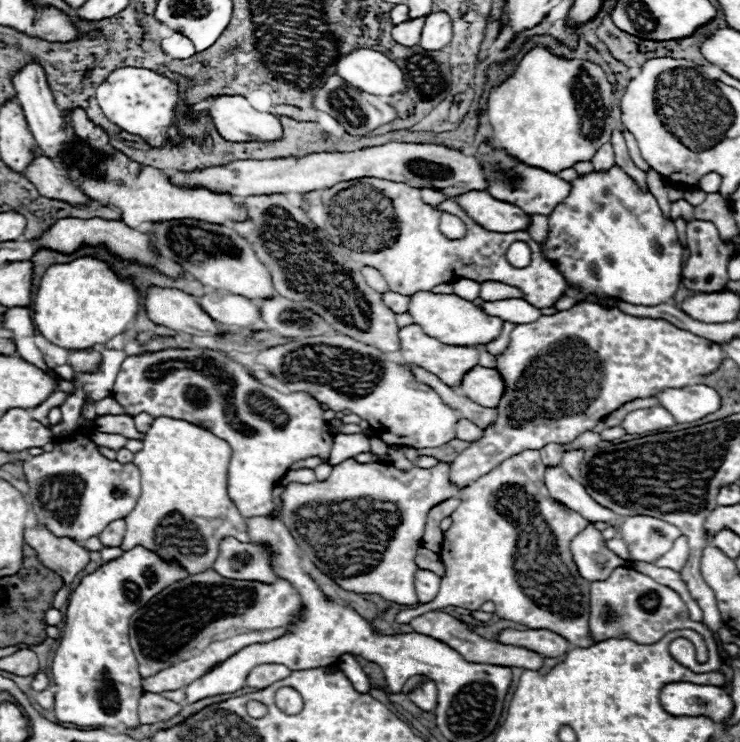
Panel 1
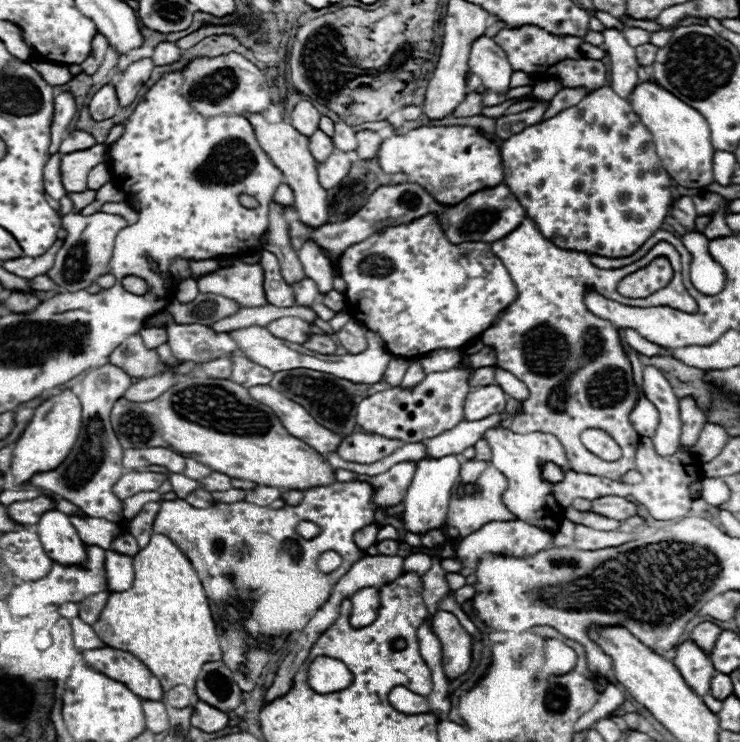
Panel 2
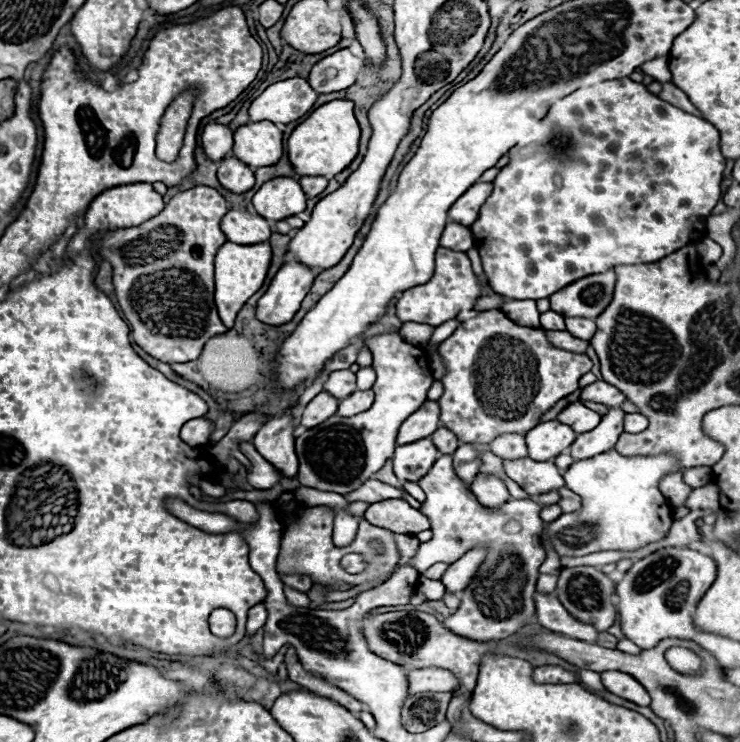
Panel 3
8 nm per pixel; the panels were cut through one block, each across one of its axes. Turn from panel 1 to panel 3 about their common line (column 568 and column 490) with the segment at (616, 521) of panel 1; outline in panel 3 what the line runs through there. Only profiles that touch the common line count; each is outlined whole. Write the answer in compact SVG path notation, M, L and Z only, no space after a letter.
M478 474L474 478L470 490L476 496L476 500L486 508L502 506L502 502L506 502L506 498L510 498L504 482L496 476L488 476L488 474Z

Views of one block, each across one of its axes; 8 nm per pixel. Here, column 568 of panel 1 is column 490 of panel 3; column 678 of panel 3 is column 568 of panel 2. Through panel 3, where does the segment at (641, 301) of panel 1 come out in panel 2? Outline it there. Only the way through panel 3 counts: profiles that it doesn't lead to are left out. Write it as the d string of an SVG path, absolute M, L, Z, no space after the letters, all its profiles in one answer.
M610 86L584 96L578 106L550 120L510 136L500 148L504 182L512 186L526 216L536 222L546 238L552 238L556 246L566 250L600 254L606 258L630 256L656 228L660 228L672 204L670 176L656 154L652 134L648 134L640 118L632 112L628 100L620 98Z

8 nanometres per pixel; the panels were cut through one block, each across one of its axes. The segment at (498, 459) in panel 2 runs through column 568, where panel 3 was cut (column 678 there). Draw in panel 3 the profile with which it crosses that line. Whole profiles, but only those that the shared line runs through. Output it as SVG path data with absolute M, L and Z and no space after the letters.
M610 450L606 454L598 454L594 458L574 462L564 472L564 480L570 490L582 496L582 508L572 514L562 514L554 522L546 524L546 536L554 552L562 558L564 556L588 556L594 552L608 552L608 550L634 552L648 544L660 542L668 534L672 520L670 520L670 502L666 502L666 498L660 494L658 480L662 478L662 474L668 474L674 470L680 470L678 460L674 460L668 454L648 456L648 458L640 458L640 456L628 458L628 456L620 456L616 450Z

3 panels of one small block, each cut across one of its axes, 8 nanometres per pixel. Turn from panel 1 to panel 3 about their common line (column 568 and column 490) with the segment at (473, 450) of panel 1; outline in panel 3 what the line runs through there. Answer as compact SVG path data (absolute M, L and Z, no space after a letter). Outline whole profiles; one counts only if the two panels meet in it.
M484 310L478 316L462 322L462 326L458 326L454 334L440 344L438 352L446 366L440 380L444 394L438 398L440 426L448 428L458 436L460 442L468 444L490 444L502 434L528 432L538 424L540 416L554 406L554 402L578 390L578 380L592 370L592 360L586 354L556 348L550 344L546 330L514 324L502 310Z

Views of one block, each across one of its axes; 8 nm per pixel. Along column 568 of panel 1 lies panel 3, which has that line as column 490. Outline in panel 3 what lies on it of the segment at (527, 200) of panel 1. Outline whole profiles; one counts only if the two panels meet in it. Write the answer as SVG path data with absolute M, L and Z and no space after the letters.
M476 182L474 186L470 186L470 190L466 190L466 194L462 194L462 198L454 202L454 206L450 206L448 210L450 220L464 226L474 224L478 210L482 208L482 202L486 202L490 192L492 192L492 182L482 182L482 184Z

